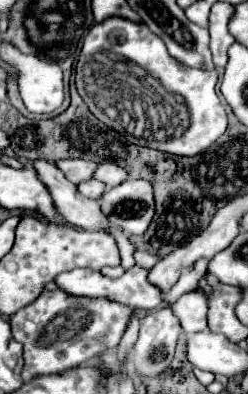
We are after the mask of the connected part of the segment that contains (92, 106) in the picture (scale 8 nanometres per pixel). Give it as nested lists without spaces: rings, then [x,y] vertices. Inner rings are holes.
[[[108,17],[102,23],[94,23],[84,37],[76,63],[76,89],[92,115],[124,135],[130,143],[148,145],[150,149],[174,155],[198,155],[226,131],[228,117],[216,95],[216,81],[216,71],[202,71],[180,65],[168,55],[158,35],[154,35],[144,23],[136,23],[124,17]]]

